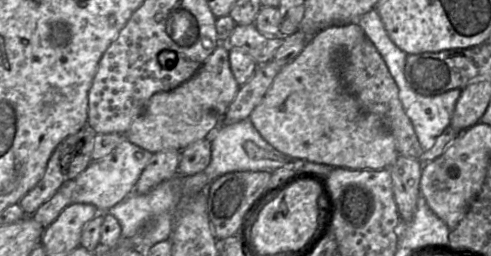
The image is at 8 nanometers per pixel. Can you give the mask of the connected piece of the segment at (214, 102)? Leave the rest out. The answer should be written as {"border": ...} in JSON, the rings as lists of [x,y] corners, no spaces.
{"border":[[[220,43],[192,78],[173,90],[155,93],[146,104],[143,113],[129,127],[125,138],[152,154],[164,150],[182,151],[196,141],[210,139],[239,88],[230,68],[229,46],[227,43]]]}

